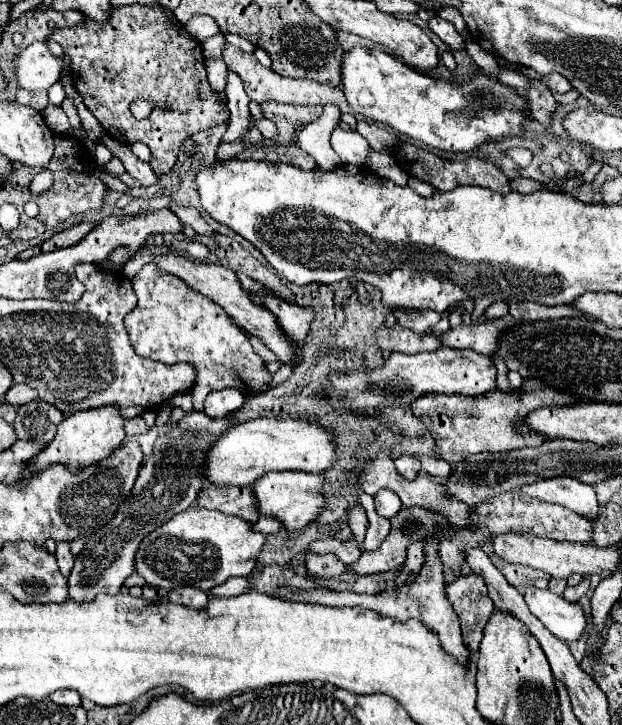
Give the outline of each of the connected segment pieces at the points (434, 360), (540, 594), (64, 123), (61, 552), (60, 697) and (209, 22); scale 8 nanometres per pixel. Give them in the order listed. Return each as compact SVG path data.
M442 346L436 352L402 354L392 352L386 362L376 368L352 370L342 374L330 374L324 386L324 396L330 398L332 408L384 408L388 404L404 406L422 394L464 394L480 396L496 388L496 366L488 356L470 350L452 350Z
M528 590L528 608L556 638L562 642L580 640L586 628L586 614L578 602L568 602L550 590Z
M48 104L46 110L42 112L46 124L56 132L56 134L70 134L70 122L68 122L68 116L64 114L64 110L60 106L54 106L54 104Z
M58 544L58 548L56 548L56 560L58 560L62 576L68 576L70 570L72 570L72 566L74 566L74 556L72 556L68 544Z
M58 690L50 696L50 700L60 706L78 706L80 704L80 696L74 690Z
M195 14L190 21L185 23L185 28L187 31L198 38L200 42L210 38L210 36L216 36L220 32L218 24L210 18L210 16L204 16L204 14Z

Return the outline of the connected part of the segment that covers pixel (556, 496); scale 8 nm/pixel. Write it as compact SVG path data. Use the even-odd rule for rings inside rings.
M558 476L558 478L524 484L520 488L520 492L524 492L526 496L532 496L532 498L550 502L550 504L560 504L582 516L594 518L598 512L598 500L594 496L592 486L582 484L580 480L574 480L568 476Z

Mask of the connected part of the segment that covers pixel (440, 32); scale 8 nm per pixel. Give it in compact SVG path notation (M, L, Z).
M432 16L432 20L428 22L428 26L430 26L430 30L432 30L448 48L452 48L452 50L464 50L464 40L462 40L462 36L456 32L456 28L454 28L450 22L442 20L440 16Z

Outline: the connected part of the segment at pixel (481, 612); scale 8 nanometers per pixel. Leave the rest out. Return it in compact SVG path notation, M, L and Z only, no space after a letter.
M478 574L460 576L452 584L448 584L448 600L462 620L462 638L470 652L478 652L484 626L494 612L490 596L474 596L474 590L486 590L484 580Z

